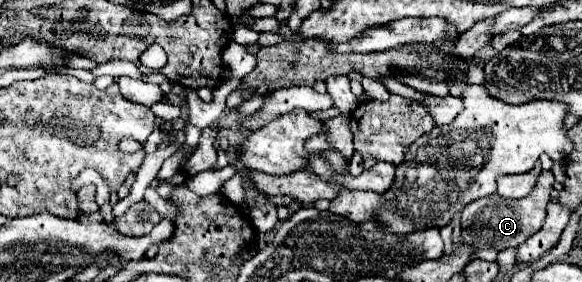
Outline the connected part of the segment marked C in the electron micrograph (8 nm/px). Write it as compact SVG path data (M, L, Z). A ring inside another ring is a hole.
M541 171L533 191L523 199L507 201L499 195L489 195L489 197L469 203L461 211L461 239L463 239L463 243L471 243L477 249L491 247L497 251L503 251L509 247L519 247L529 235L539 231L539 227L543 225L545 207L551 201L551 193L553 193L553 181L555 181L555 177L551 171Z

